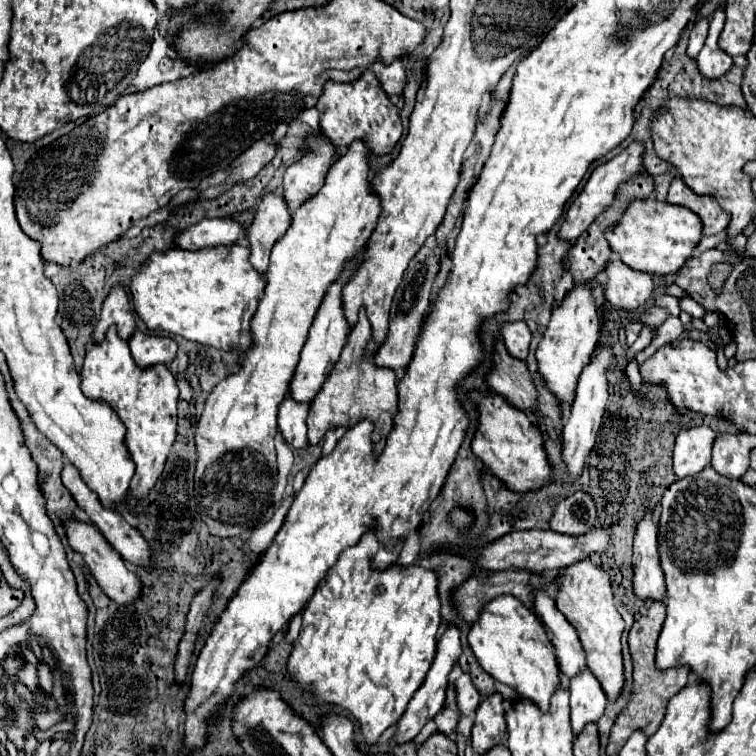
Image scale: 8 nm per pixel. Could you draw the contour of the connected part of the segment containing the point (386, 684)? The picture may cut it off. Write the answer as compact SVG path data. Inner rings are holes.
M371 527L355 547L341 551L339 561L331 567L341 575L343 589L337 597L325 599L319 591L309 599L303 611L303 627L295 639L289 673L299 681L301 689L313 693L323 703L333 703L347 709L357 721L367 743L375 743L381 733L391 727L407 709L407 703L421 687L433 657L435 637L441 625L441 601L439 601L439 575L417 563L401 567L397 563L379 571L373 567L373 555L377 553L377 533Z

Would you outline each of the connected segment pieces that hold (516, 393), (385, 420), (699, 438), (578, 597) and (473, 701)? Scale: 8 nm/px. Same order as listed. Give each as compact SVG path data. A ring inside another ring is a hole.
M499 341L495 347L495 367L493 371L487 375L487 383L489 387L503 395L513 407L529 413L529 411L537 411L537 389L535 383L531 379L531 373L527 369L527 365L519 359L513 359L505 345Z
M361 309L359 321L351 329L339 361L335 363L331 375L327 377L327 381L323 383L323 387L319 389L319 393L315 395L315 399L311 403L309 417L307 417L309 443L313 443L313 445L319 443L319 439L323 439L323 435L327 433L327 429L331 425L353 427L357 421L369 419L375 423L375 431L373 431L375 453L383 451L385 439L393 429L393 419L395 419L395 413L399 407L399 395L397 395L395 371L375 365L375 355L365 353L365 347L369 345L371 337L373 337L371 323L367 319L365 309Z
M689 427L677 435L673 449L673 469L677 477L697 475L711 463L711 445L717 431L711 427Z
M589 559L579 561L565 569L559 577L559 589L555 595L559 611L567 617L567 621L577 629L583 649L587 651L589 671L601 683L607 701L615 703L623 691L625 675L623 675L623 653L621 653L621 635L625 629L625 621L615 607L611 579L603 569L597 569Z
M465 673L455 681L455 691L457 691L457 705L463 717L475 711L477 705L481 703L479 691L475 689L475 685L471 685L471 677L467 677Z

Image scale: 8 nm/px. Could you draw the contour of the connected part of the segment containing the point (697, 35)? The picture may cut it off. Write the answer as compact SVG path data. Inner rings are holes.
M699 19L699 21L693 23L691 37L689 37L689 47L687 47L689 57L697 57L697 53L703 49L705 39L707 39L707 31L709 31L709 19Z

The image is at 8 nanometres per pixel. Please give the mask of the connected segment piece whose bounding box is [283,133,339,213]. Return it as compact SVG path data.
M309 133L305 137L303 157L289 165L283 177L283 195L291 213L307 197L319 191L329 167L337 157L337 147L333 147L327 137L323 137L323 133Z

